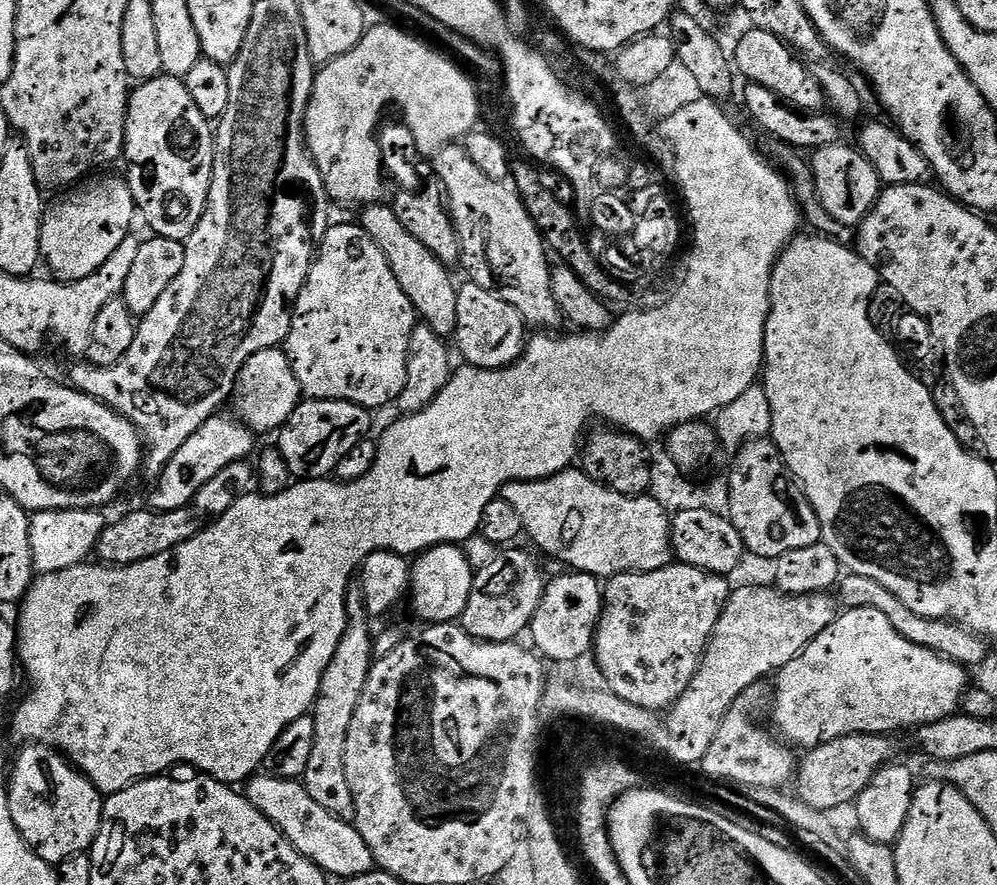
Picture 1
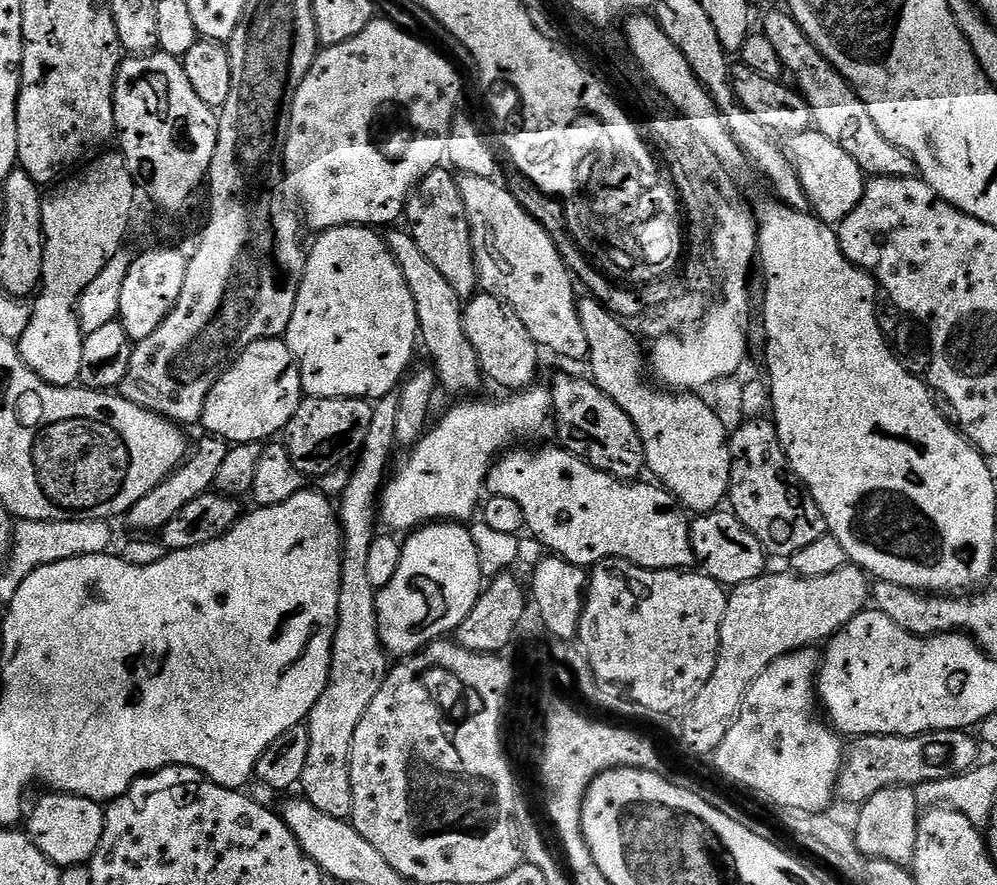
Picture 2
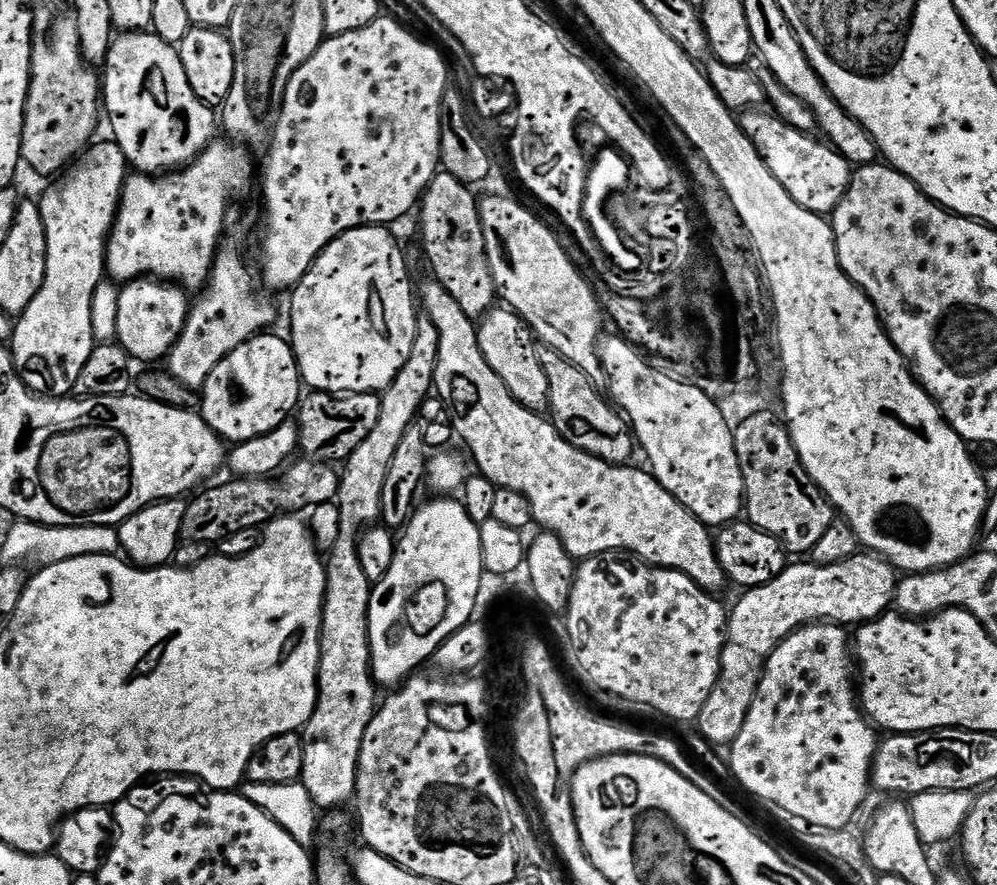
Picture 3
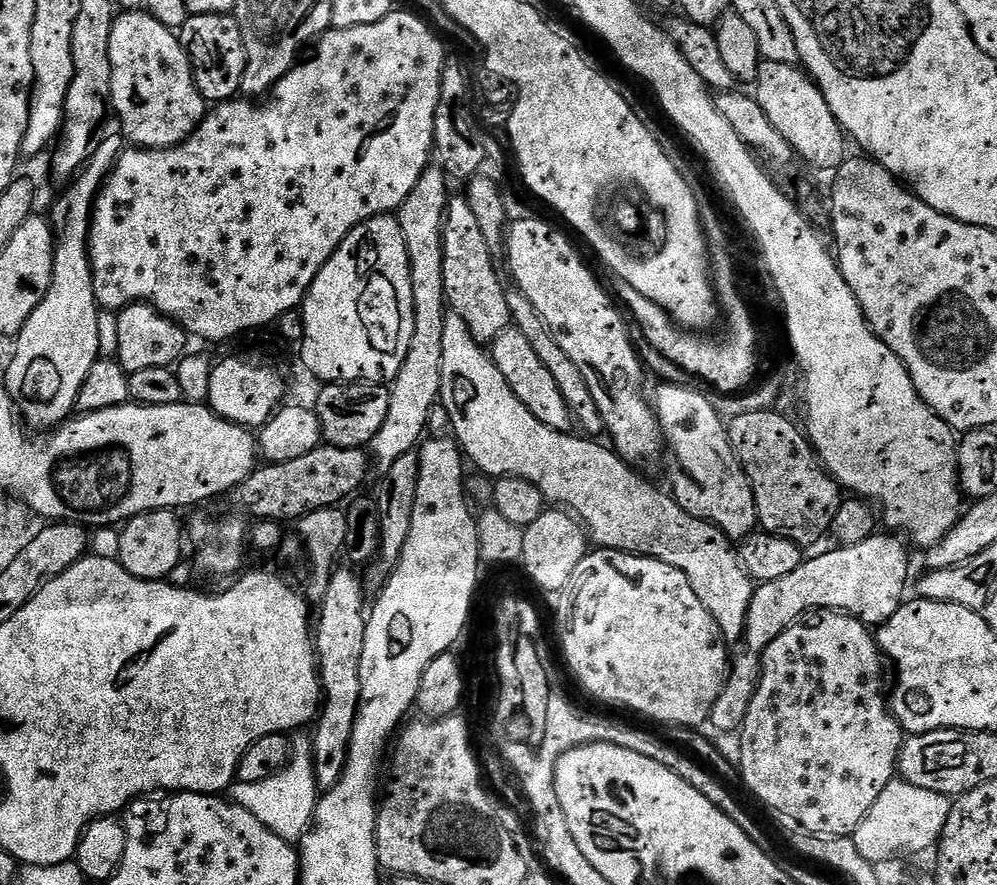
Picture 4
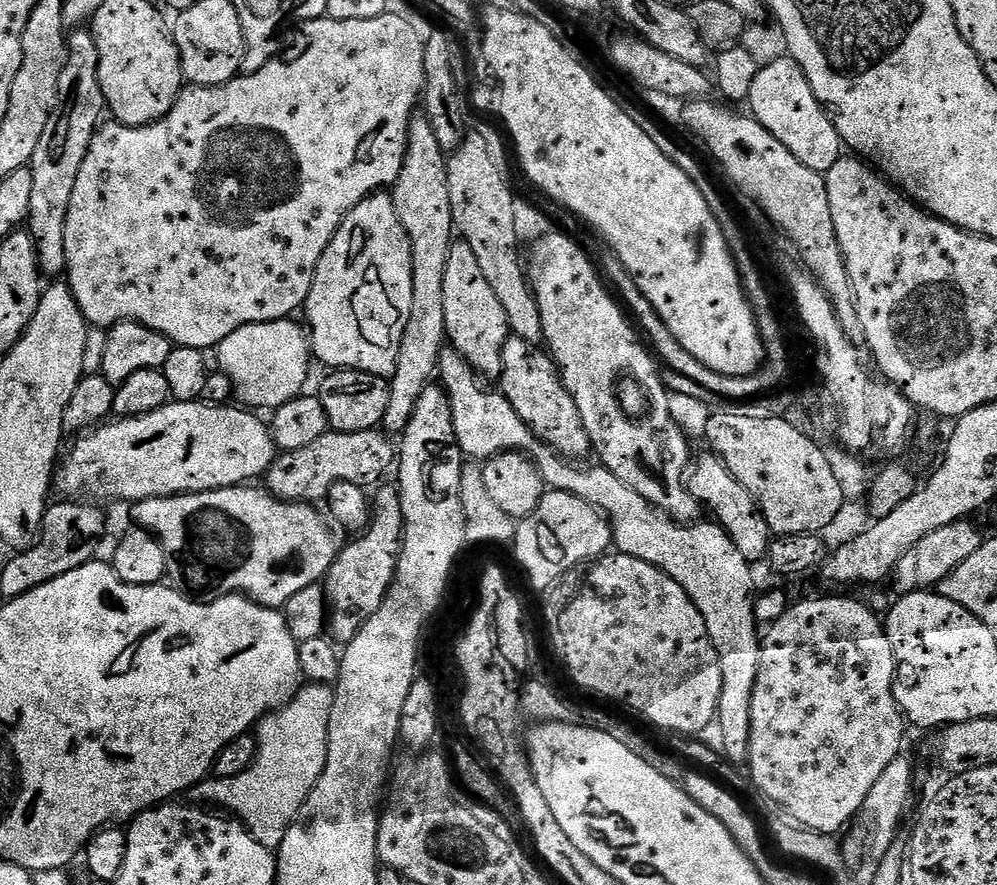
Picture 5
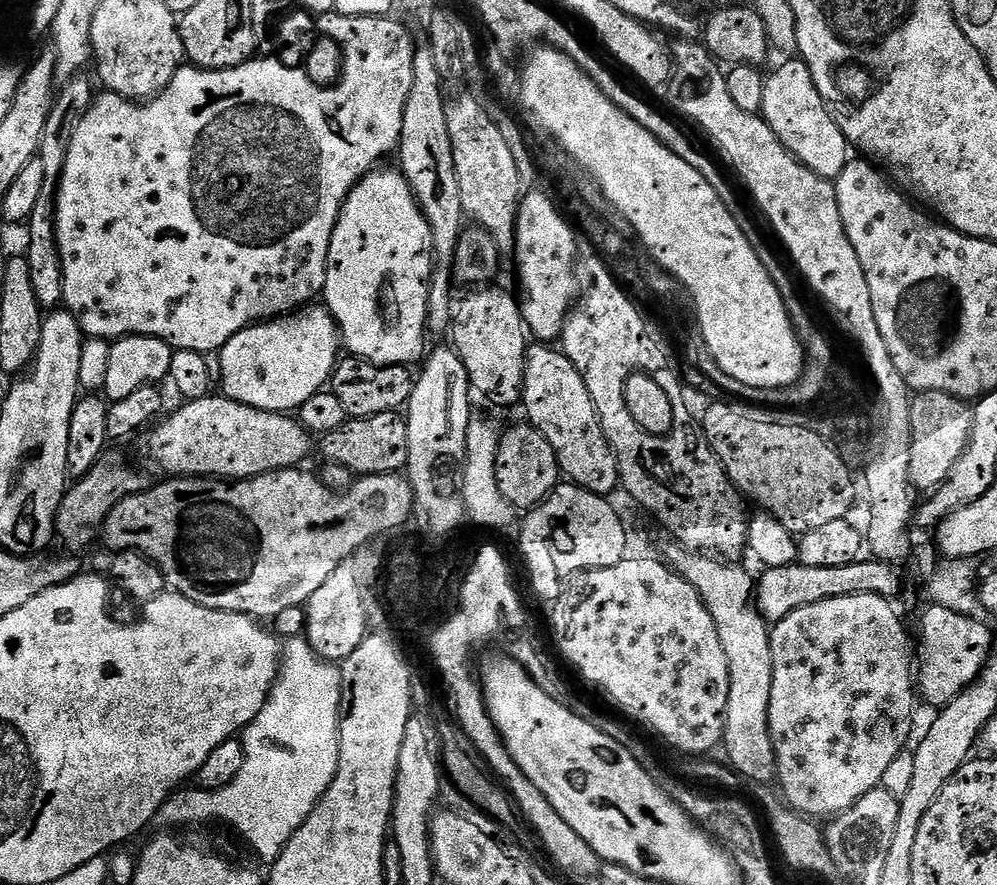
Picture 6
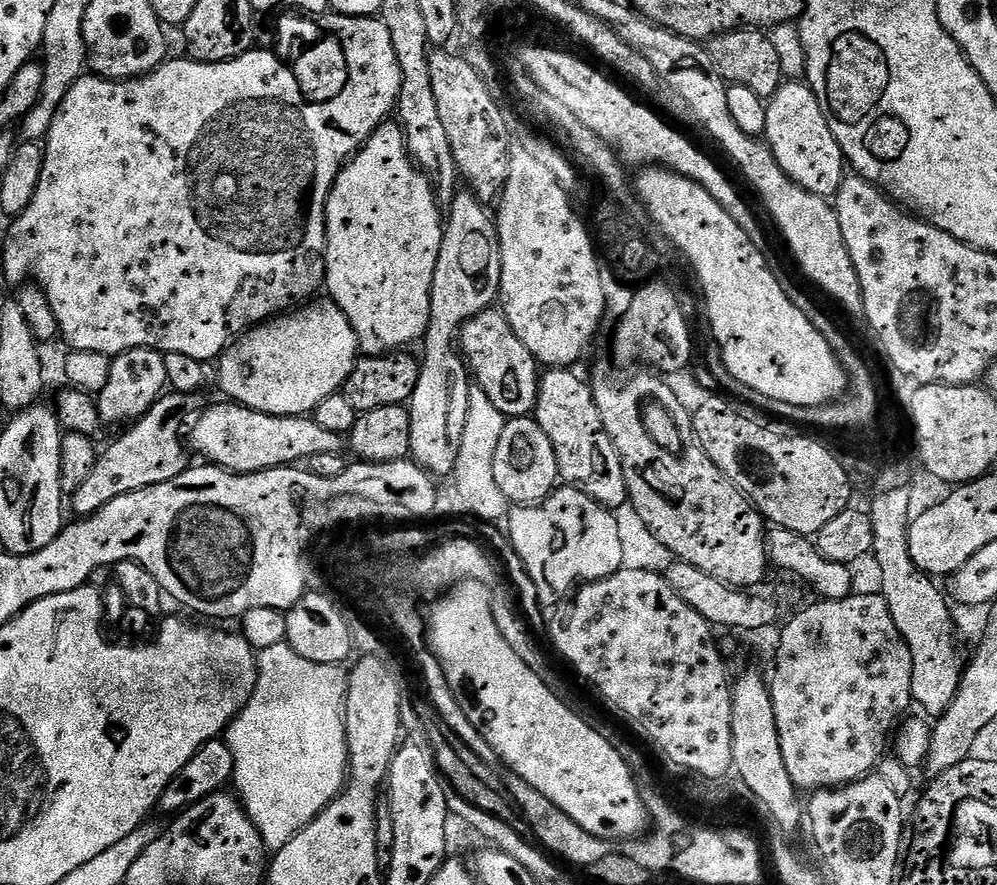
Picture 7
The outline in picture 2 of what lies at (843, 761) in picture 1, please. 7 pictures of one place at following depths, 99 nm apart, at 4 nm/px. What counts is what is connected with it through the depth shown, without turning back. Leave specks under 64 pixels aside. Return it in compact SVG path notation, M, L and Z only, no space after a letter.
M964 730L924 732L920 736L861 736L853 744L844 757L835 795L841 801L859 805L887 788L915 789L926 782L961 776L977 767L981 759L977 737Z

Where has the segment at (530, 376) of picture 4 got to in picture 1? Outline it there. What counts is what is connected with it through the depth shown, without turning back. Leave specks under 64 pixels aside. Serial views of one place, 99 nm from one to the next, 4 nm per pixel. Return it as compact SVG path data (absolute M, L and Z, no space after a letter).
M471 282L461 283L458 288L458 318L454 344L474 368L505 368L519 359L526 347L526 321L524 315L510 302L506 302L490 288Z

